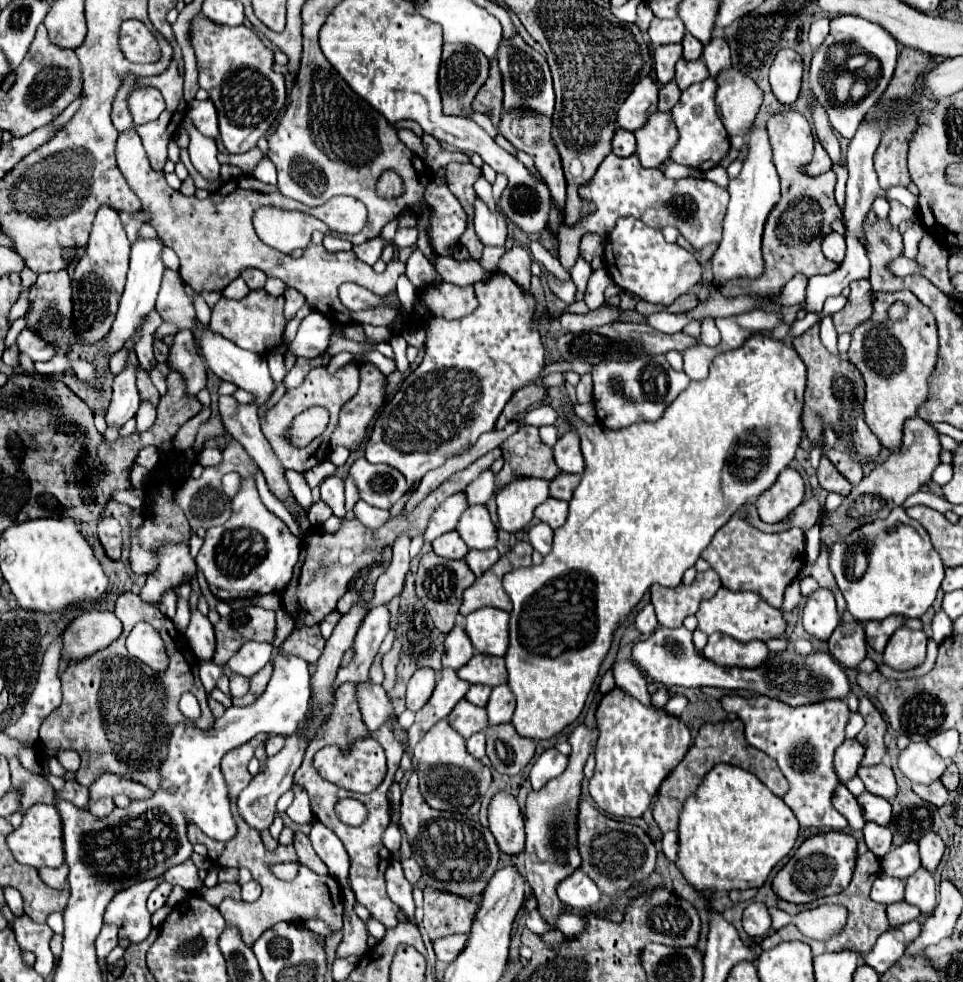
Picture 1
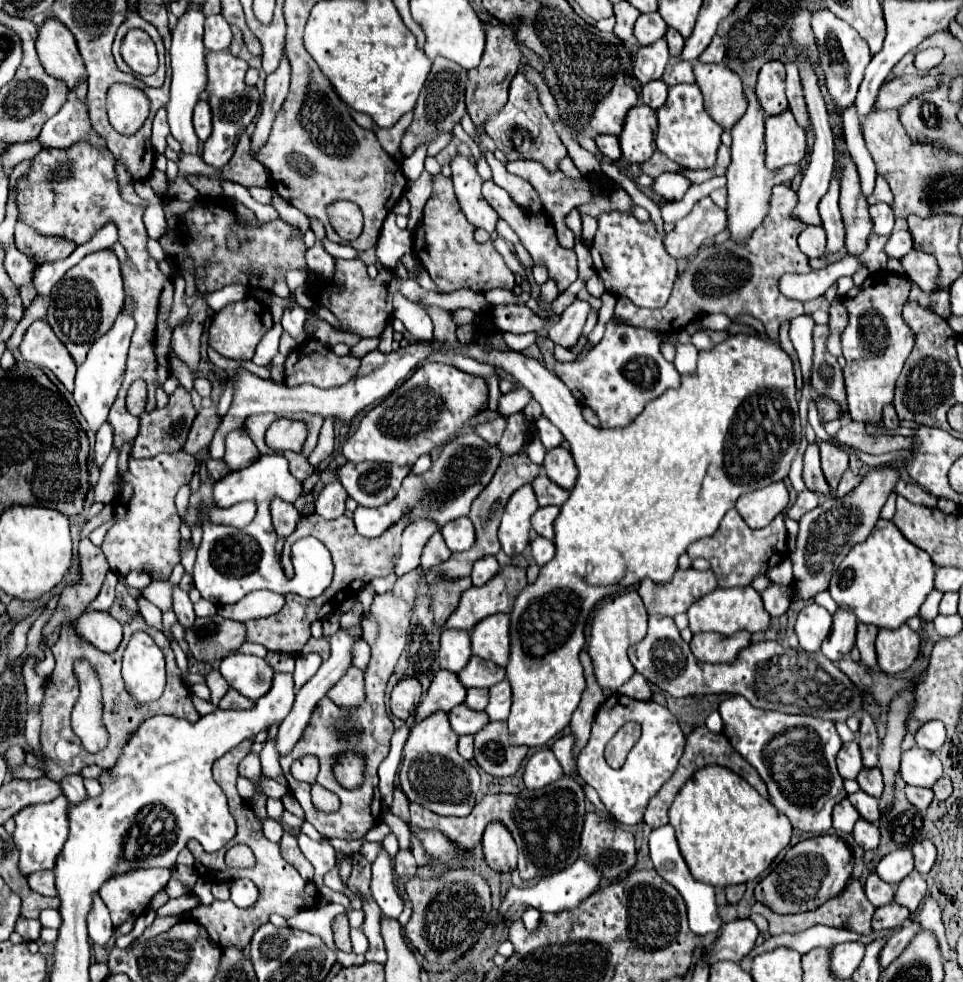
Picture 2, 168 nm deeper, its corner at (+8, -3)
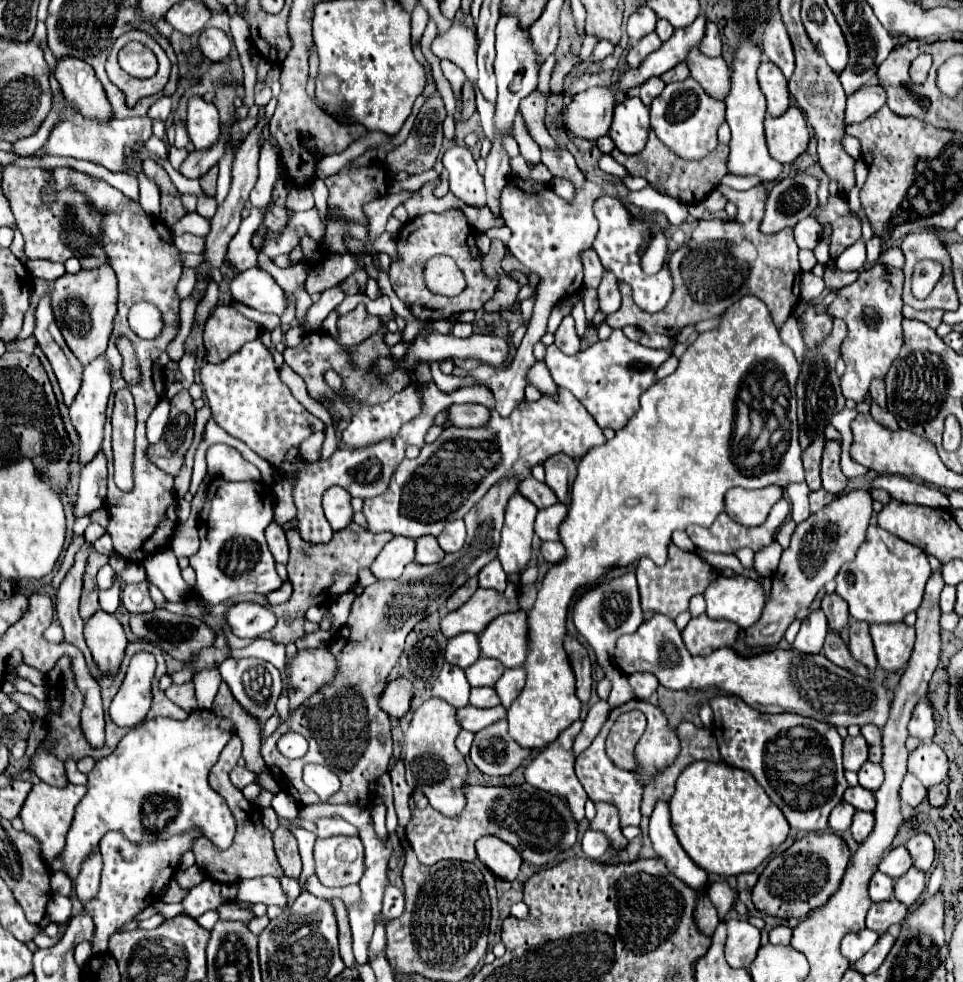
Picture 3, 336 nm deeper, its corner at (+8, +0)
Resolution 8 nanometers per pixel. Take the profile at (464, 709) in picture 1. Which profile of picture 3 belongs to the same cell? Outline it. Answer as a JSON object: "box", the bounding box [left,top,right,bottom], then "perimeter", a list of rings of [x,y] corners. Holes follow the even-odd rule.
{"box":[456,704,506,732],"perimeter":[[[468,704],[460,710],[456,710],[456,718],[458,718],[458,722],[464,730],[478,732],[478,730],[506,718],[506,708],[504,706],[494,706],[494,708],[488,708],[488,710],[480,710],[480,708],[474,708],[474,706]]]}

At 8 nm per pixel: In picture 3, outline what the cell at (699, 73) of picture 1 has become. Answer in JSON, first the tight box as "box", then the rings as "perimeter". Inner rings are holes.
{"box":[660,62,690,82],"perimeter":[[[680,62],[676,68],[668,70],[668,72],[662,74],[660,78],[662,78],[664,82],[680,82],[680,80],[684,80],[684,78],[688,78],[688,76],[690,76],[690,72],[688,72],[686,62]]]}

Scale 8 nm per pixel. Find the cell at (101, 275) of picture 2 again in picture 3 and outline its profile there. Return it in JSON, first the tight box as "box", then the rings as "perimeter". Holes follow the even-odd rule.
{"box":[50,264,116,366],"perimeter":[[[108,264],[94,270],[80,270],[76,274],[66,272],[60,276],[52,286],[50,304],[68,348],[84,366],[106,352],[116,316],[116,274]]]}

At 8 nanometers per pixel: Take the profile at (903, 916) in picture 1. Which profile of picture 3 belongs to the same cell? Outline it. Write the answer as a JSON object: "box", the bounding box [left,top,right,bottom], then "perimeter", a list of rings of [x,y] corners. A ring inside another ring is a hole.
{"box":[866,898,908,932],"perimeter":[[[896,898],[886,900],[886,902],[874,902],[866,916],[866,928],[884,932],[892,924],[902,922],[906,918],[906,914],[908,914],[908,908],[902,902],[898,902]]]}

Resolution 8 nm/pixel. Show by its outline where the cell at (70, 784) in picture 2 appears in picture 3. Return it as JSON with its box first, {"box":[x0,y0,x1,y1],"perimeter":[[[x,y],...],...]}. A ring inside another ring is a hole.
{"box":[30,746,68,788],"perimeter":[[[40,746],[40,754],[32,760],[30,764],[30,770],[46,784],[50,786],[56,786],[56,788],[64,788],[68,784],[68,778],[66,778],[66,770],[64,770],[64,762],[56,760],[48,748]]]}

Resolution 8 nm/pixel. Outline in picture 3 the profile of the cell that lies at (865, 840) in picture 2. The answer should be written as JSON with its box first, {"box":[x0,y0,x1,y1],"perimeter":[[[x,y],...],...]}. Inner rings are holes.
{"box":[850,812,874,844],"perimeter":[[[856,812],[854,814],[854,822],[852,822],[850,830],[852,830],[852,836],[858,844],[870,836],[872,828],[874,828],[874,816],[870,812]]]}

